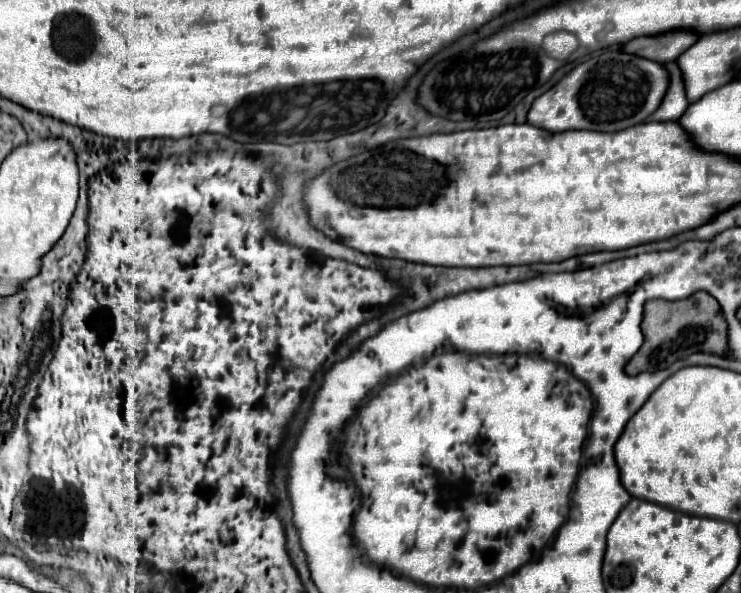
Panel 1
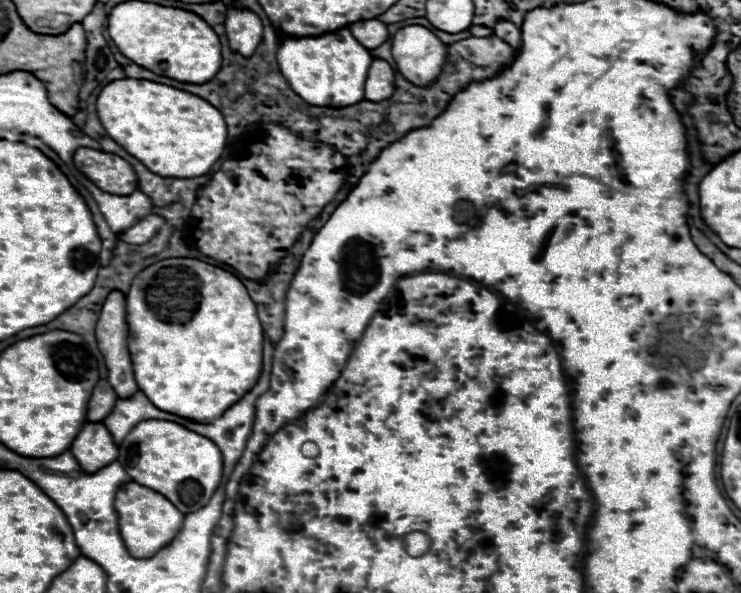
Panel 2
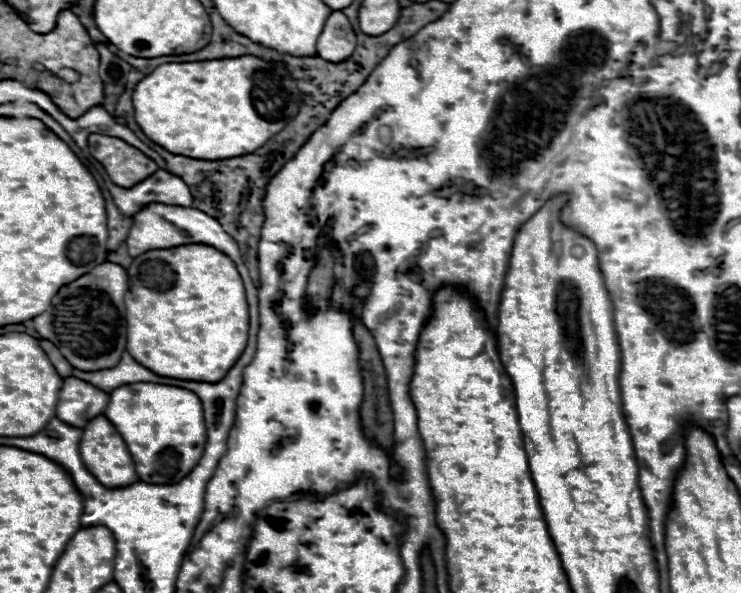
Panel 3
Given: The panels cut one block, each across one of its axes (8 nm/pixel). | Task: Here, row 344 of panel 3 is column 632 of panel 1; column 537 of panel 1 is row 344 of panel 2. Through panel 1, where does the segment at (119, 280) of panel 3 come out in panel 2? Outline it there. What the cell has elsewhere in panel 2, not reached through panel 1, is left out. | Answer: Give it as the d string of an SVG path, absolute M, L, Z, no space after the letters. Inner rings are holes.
M112 292L110 298L106 298L106 302L104 302L104 310L102 310L102 316L100 316L100 326L96 326L96 338L98 338L98 348L104 354L104 360L106 360L106 366L108 366L108 382L120 398L130 398L140 390L136 386L136 380L134 380L132 360L128 358L126 336L128 336L126 298L120 292Z

